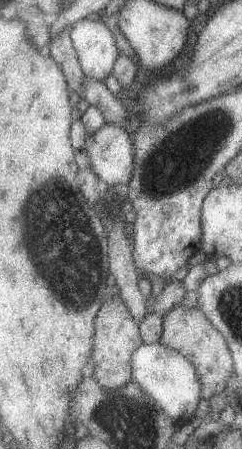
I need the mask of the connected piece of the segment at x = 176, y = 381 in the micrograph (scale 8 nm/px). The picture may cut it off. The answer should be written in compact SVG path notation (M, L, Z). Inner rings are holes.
M160 343L143 344L132 353L130 367L134 385L154 401L164 417L170 417L177 428L190 422L202 399L202 383L196 375L196 367L182 353Z

